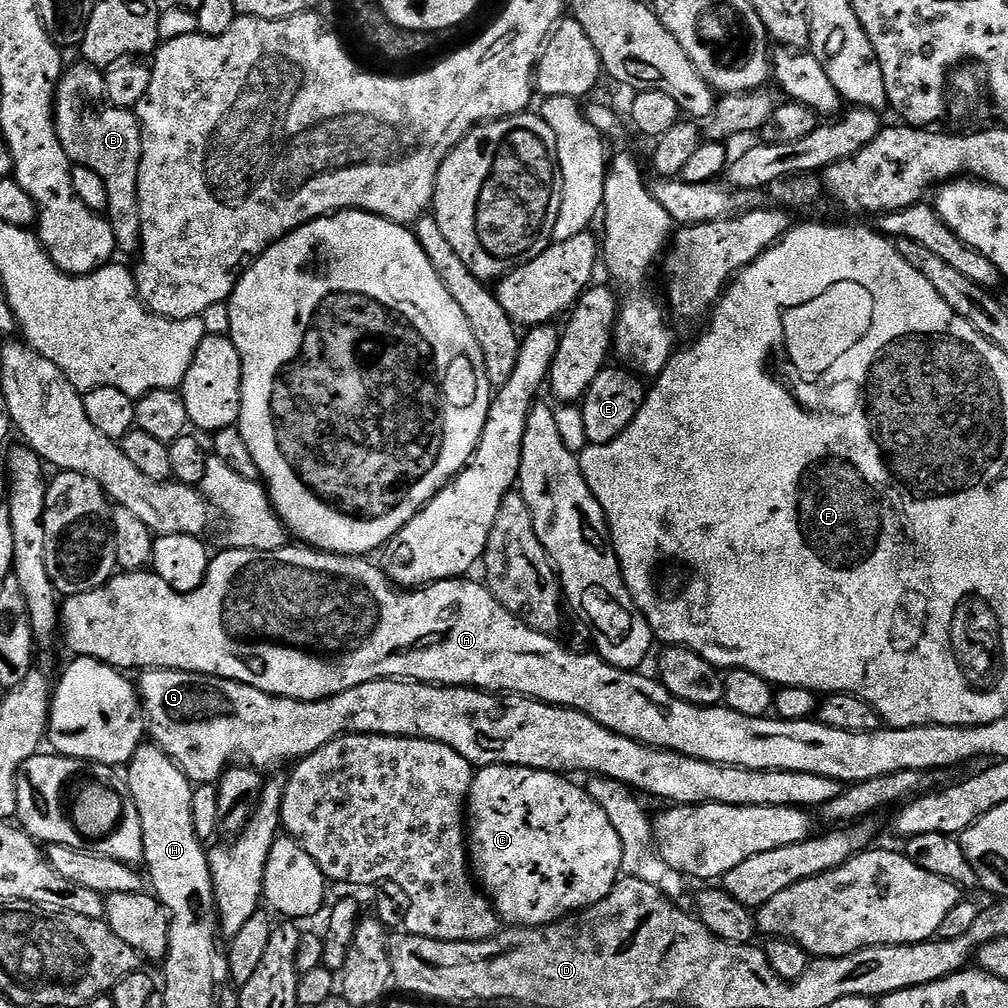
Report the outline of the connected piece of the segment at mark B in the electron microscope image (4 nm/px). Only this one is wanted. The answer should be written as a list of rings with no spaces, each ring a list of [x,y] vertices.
[[[96,70],[87,71],[69,71],[61,79],[54,105],[56,133],[73,165],[94,170],[94,174],[106,182],[106,219],[110,230],[114,230],[116,247],[121,253],[136,254],[140,251],[140,123],[136,120],[135,111],[109,106],[104,94],[103,75]]]

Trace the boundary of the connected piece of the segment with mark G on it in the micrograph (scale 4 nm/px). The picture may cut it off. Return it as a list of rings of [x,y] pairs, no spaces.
[[[162,668],[159,670],[144,670],[139,673],[140,680],[138,679],[138,691],[140,694],[141,701],[144,705],[144,719],[146,721],[146,732],[150,737],[151,743],[158,745],[168,757],[170,757],[178,767],[187,774],[188,779],[192,781],[193,785],[199,786],[202,784],[216,784],[220,777],[223,776],[225,770],[236,761],[244,761],[252,765],[253,768],[257,770],[265,770],[264,768],[280,768],[283,764],[291,765],[293,762],[299,762],[304,759],[305,756],[314,754],[314,750],[322,750],[322,746],[326,746],[331,740],[336,739],[337,736],[350,736],[353,734],[370,734],[371,736],[414,736],[422,740],[433,740],[439,744],[445,744],[450,746],[450,750],[454,750],[458,754],[462,754],[462,758],[466,758],[466,762],[470,762],[477,769],[489,768],[495,764],[513,764],[519,768],[540,768],[543,772],[554,772],[557,774],[572,774],[568,772],[592,772],[593,777],[608,777],[612,780],[617,780],[618,783],[622,783],[625,787],[635,790],[637,793],[645,792],[648,796],[657,796],[660,800],[668,800],[664,802],[671,802],[676,806],[691,806],[694,804],[729,804],[730,806],[782,806],[783,808],[803,808],[805,810],[816,810],[823,809],[825,804],[834,802],[834,798],[838,798],[838,794],[842,790],[842,785],[839,780],[834,778],[822,778],[822,774],[798,774],[797,772],[791,772],[790,770],[750,770],[749,768],[735,768],[734,766],[726,766],[725,764],[711,764],[710,762],[702,762],[701,760],[695,760],[689,756],[683,756],[677,752],[668,752],[665,748],[651,748],[648,744],[640,744],[636,740],[631,740],[625,736],[619,736],[617,732],[611,732],[606,726],[602,726],[598,722],[594,722],[594,718],[590,718],[585,714],[585,712],[579,712],[573,708],[563,708],[557,704],[547,704],[541,700],[532,700],[528,696],[517,696],[515,694],[501,694],[498,692],[481,692],[478,688],[445,688],[438,684],[420,684],[417,680],[375,680],[374,682],[366,682],[362,686],[354,686],[350,690],[345,692],[340,692],[336,696],[328,696],[325,700],[291,700],[285,696],[271,696],[269,692],[263,692],[258,690],[254,686],[246,686],[245,684],[239,684],[237,680],[223,680],[217,676],[203,676],[197,672],[175,672],[172,668]]]

